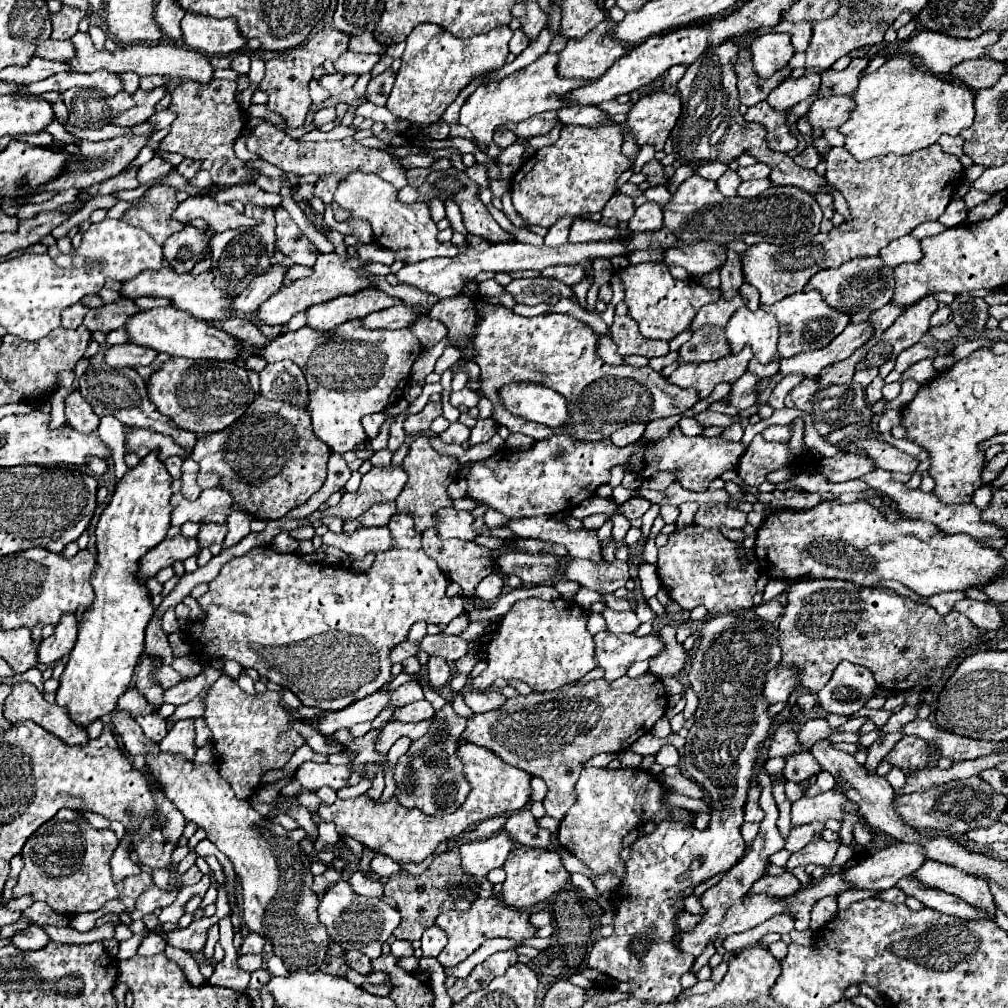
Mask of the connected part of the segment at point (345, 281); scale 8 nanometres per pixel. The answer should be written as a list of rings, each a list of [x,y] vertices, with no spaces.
[[[335,252],[320,253],[317,257],[314,267],[312,267],[312,275],[304,277],[304,279],[296,279],[290,285],[282,285],[282,289],[278,289],[272,297],[268,297],[256,311],[256,317],[266,323],[266,325],[286,325],[296,313],[304,311],[306,307],[314,305],[314,303],[324,303],[330,299],[336,299],[340,295],[348,295],[348,293],[356,293],[364,287],[370,287],[372,283],[362,277],[360,273],[364,273],[362,269],[364,261],[358,257],[350,257],[348,261],[340,259]]]

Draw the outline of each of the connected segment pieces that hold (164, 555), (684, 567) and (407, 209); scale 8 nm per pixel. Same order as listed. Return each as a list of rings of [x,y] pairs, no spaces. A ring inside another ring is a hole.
[[[176,535],[172,539],[164,539],[160,545],[152,547],[140,561],[138,561],[138,577],[140,581],[150,579],[152,575],[156,575],[160,569],[170,567],[174,561],[184,561],[192,555],[198,555],[200,547],[198,541],[186,539],[182,535]]]
[[[690,525],[682,531],[674,531],[668,537],[668,543],[658,549],[658,577],[668,595],[682,607],[694,609],[704,605],[708,615],[724,615],[740,609],[750,609],[752,597],[756,593],[758,565],[750,563],[744,569],[738,567],[736,545],[728,541],[718,529],[704,529],[702,525]],[[724,561],[726,569],[722,575],[712,575],[712,565]]]
[[[352,173],[340,181],[334,201],[350,213],[350,219],[366,219],[372,225],[374,243],[382,249],[390,249],[398,261],[406,265],[432,259],[432,257],[456,257],[458,245],[454,243],[440,243],[436,239],[438,227],[430,217],[430,207],[426,203],[412,203],[406,205],[396,197],[396,187],[388,185],[388,181],[366,175],[366,173]]]

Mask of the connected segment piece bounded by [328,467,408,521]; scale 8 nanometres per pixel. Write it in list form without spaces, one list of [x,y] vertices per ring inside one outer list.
[[[372,467],[364,477],[354,493],[344,493],[342,501],[336,507],[328,509],[328,515],[336,515],[342,521],[352,517],[360,517],[360,513],[368,511],[374,503],[388,503],[396,501],[398,493],[404,489],[408,475],[402,467],[394,467],[394,471],[384,467]]]

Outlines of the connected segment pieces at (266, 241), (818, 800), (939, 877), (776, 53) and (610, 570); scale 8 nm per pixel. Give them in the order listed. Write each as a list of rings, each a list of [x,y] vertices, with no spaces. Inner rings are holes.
[[[246,205],[244,213],[248,217],[258,219],[258,225],[248,229],[236,229],[226,231],[222,235],[214,235],[210,241],[212,249],[212,275],[216,281],[216,287],[228,295],[238,297],[258,275],[262,275],[272,265],[272,255],[276,251],[276,221],[274,221],[274,209],[270,207],[256,207]]]
[[[834,791],[822,793],[818,797],[800,797],[798,801],[792,803],[792,813],[790,813],[790,823],[792,827],[808,825],[814,821],[824,823],[826,819],[838,819],[840,821],[840,811],[856,811],[856,803],[846,799],[842,793],[836,795]]]
[[[926,859],[924,865],[920,865],[916,873],[912,873],[912,877],[922,881],[922,885],[928,885],[930,889],[952,893],[974,907],[986,909],[994,917],[992,893],[988,889],[988,883],[982,881],[980,877],[974,877],[970,873],[958,871],[950,865],[944,865],[940,861],[930,861],[930,859]]]
[[[766,33],[762,37],[756,37],[750,45],[750,51],[754,57],[756,75],[760,79],[772,77],[772,73],[786,67],[794,55],[788,33]]]
[[[572,559],[566,565],[564,577],[570,581],[578,581],[588,589],[594,589],[600,595],[608,595],[614,593],[618,587],[624,587],[630,575],[628,575],[628,563],[624,561],[592,563],[586,559]]]

